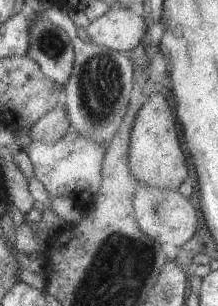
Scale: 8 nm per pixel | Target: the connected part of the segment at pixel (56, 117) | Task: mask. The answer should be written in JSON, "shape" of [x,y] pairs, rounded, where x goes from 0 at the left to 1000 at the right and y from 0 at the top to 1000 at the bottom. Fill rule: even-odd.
{"shape":[[[275,310],[257,350],[211,366],[138,422],[142,461],[252,464],[275,454],[326,415],[298,359],[298,327]]]}

